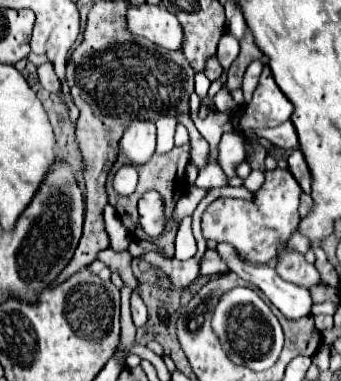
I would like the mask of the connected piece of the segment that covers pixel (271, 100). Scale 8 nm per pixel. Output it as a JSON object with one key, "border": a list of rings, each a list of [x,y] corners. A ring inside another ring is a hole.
{"border":[[[263,58],[263,62],[265,62],[265,68],[261,72],[253,100],[249,102],[249,106],[245,106],[245,110],[239,116],[241,130],[279,126],[287,122],[293,114],[293,104],[275,84],[271,68],[267,66],[267,58]]]}

